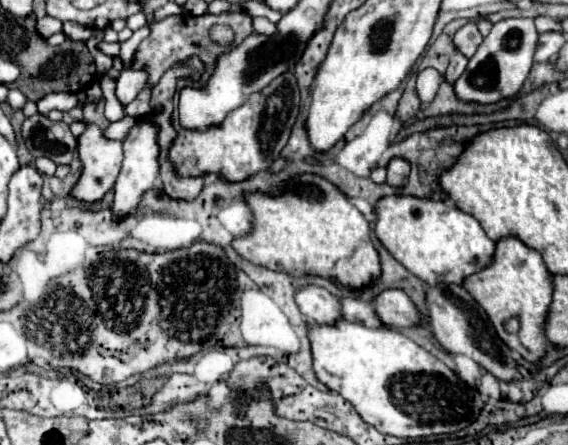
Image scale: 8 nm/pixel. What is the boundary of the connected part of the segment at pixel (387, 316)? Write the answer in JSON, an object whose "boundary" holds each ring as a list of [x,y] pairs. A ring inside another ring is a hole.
{"boundary":[[[387,288],[379,292],[371,304],[375,308],[375,314],[385,326],[405,328],[405,326],[417,326],[419,322],[419,314],[413,302],[401,290]]]}

